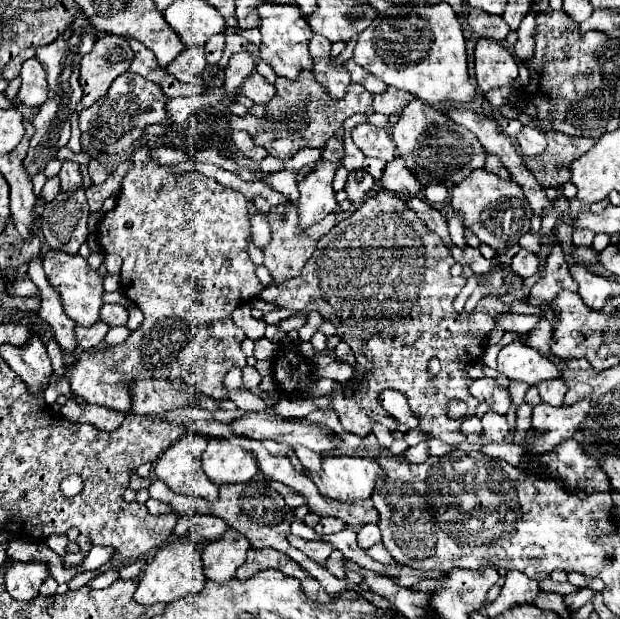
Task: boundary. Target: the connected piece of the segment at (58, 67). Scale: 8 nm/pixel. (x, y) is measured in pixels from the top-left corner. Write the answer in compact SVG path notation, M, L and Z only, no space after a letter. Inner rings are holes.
M77 20L65 34L61 34L53 44L49 46L39 46L37 48L37 58L41 60L45 72L47 72L47 82L49 82L49 100L37 110L33 124L35 124L35 134L29 144L29 152L25 158L25 168L29 174L37 174L39 170L45 168L49 160L55 158L55 152L63 148L69 140L71 128L69 128L69 118L81 100L81 84L79 84L79 60L83 54L91 52L95 44L95 38L91 34L91 28L87 26L87 20Z

